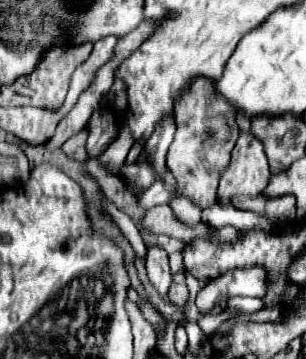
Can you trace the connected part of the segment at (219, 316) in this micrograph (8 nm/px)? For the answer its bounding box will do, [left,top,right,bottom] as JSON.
[198,311,234,335]

